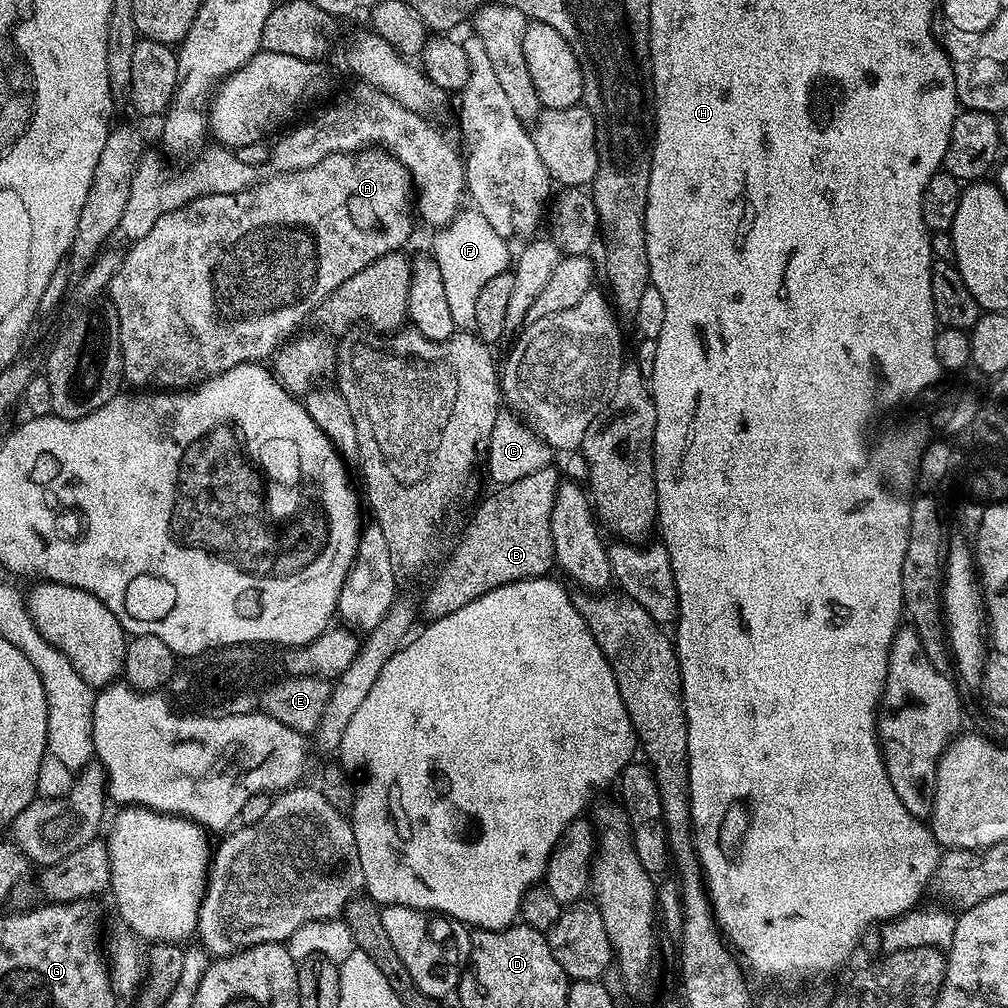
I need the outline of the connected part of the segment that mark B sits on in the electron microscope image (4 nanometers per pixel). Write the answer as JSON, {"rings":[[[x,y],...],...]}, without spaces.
{"rings":[[[549,466],[542,470],[534,470],[534,474],[526,474],[526,478],[518,478],[518,482],[510,482],[509,484],[499,485],[480,505],[476,508],[476,513],[468,520],[468,526],[464,533],[460,536],[460,541],[456,544],[456,549],[448,556],[448,561],[441,568],[440,573],[436,576],[436,581],[432,584],[432,589],[424,596],[424,612],[422,608],[422,616],[425,621],[431,622],[438,618],[446,618],[446,614],[454,614],[454,610],[462,610],[462,606],[466,606],[470,602],[474,602],[478,598],[482,598],[482,594],[490,594],[490,590],[494,590],[498,586],[506,586],[510,582],[518,582],[519,580],[529,580],[535,576],[547,576],[553,571],[554,557],[556,551],[552,545],[552,535],[550,534],[551,510],[554,509],[556,489],[562,481],[559,471],[555,472],[555,467]]]}

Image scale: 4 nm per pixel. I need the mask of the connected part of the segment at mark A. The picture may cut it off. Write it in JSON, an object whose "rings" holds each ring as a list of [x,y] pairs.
{"rings":[[[373,146],[365,148],[355,154],[347,152],[339,152],[338,154],[330,154],[326,158],[322,158],[322,162],[318,162],[313,168],[302,168],[294,170],[293,172],[278,172],[269,175],[269,180],[257,182],[251,188],[235,192],[234,194],[210,194],[209,196],[198,196],[189,201],[188,204],[182,205],[178,210],[170,210],[170,214],[162,214],[162,218],[158,218],[158,222],[154,222],[154,226],[150,226],[150,234],[146,234],[146,238],[138,238],[131,241],[132,248],[127,253],[123,253],[118,270],[114,274],[108,287],[106,289],[107,299],[110,301],[113,308],[116,310],[116,317],[118,318],[118,334],[120,335],[120,353],[122,354],[122,362],[124,363],[124,380],[127,381],[133,389],[136,390],[187,390],[201,384],[203,380],[214,378],[218,374],[222,374],[226,370],[230,370],[239,364],[255,364],[257,362],[264,362],[281,347],[282,341],[306,316],[311,317],[319,308],[320,304],[326,299],[334,290],[338,290],[338,286],[342,286],[342,282],[346,282],[346,278],[354,278],[354,274],[358,274],[358,270],[362,270],[366,266],[370,266],[378,258],[382,258],[382,254],[390,254],[391,252],[401,251],[405,246],[404,243],[408,240],[408,235],[412,232],[412,216],[410,211],[410,173],[405,170],[399,162],[394,159],[388,152],[381,150],[379,147]]]}

